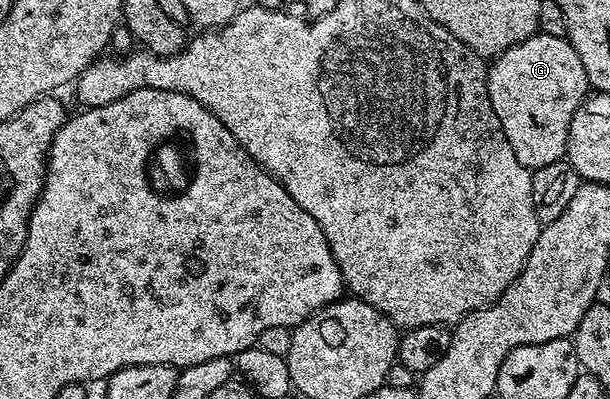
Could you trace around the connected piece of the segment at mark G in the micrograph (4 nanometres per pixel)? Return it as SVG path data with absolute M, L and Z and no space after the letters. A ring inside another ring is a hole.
M536 33L516 44L515 47L494 58L488 66L488 97L499 117L507 141L519 163L530 171L564 158L567 135L575 111L588 96L589 80L583 68L583 61L568 38Z

